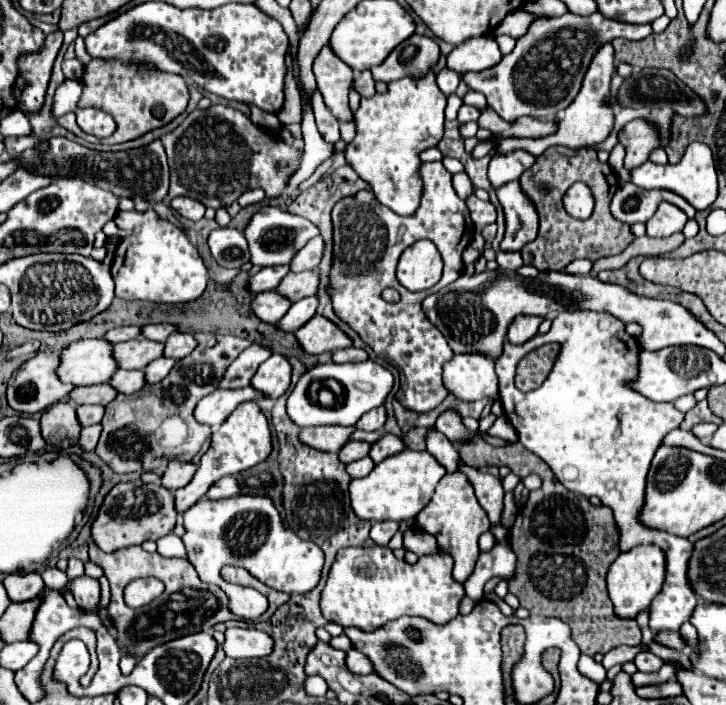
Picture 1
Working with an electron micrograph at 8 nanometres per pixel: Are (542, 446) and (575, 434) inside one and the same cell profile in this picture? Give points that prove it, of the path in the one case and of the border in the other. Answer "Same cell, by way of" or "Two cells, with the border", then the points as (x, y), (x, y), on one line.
Same cell, by way of (558, 434)

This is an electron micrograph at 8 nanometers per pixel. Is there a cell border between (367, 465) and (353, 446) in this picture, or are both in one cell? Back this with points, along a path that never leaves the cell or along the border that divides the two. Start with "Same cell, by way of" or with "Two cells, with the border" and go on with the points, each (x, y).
Two cells, with the border (345, 464), (353, 463), (354, 461), (359, 461), (360, 459), (363, 459), (364, 457), (368, 456)

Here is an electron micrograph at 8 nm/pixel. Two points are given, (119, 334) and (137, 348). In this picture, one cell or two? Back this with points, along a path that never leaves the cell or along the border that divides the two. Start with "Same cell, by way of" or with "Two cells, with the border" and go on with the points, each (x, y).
Two cells, with the border (113, 344), (121, 343), (124, 341), (131, 341), (132, 339), (141, 336)

